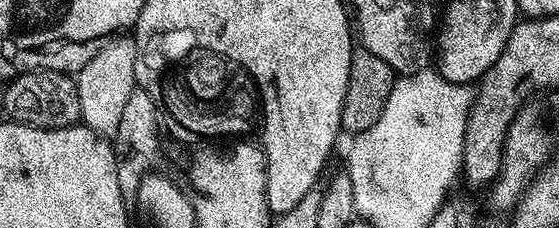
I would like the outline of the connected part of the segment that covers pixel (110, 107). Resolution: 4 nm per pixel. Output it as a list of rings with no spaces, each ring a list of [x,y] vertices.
[[[117,36],[112,39],[110,44],[106,44],[106,48],[102,48],[98,52],[98,56],[94,56],[94,60],[86,63],[75,75],[76,87],[78,88],[78,104],[80,105],[80,122],[87,126],[89,130],[93,130],[95,134],[115,136],[118,132],[118,124],[122,121],[122,111],[126,109],[126,103],[130,101],[132,93],[138,89],[135,82],[136,62],[135,37]]]

